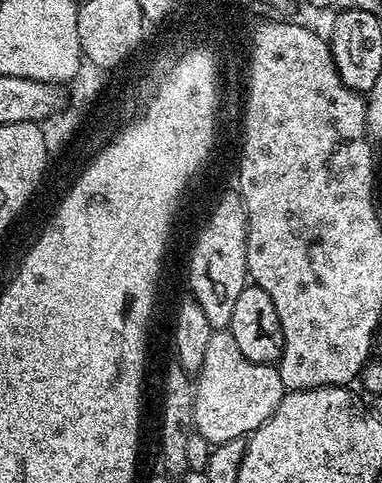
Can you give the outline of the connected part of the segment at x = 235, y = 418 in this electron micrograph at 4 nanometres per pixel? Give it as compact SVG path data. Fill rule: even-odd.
M227 329L217 330L210 336L210 344L206 344L202 368L194 378L192 421L195 433L213 444L251 435L271 418L285 393L280 371L275 365L246 360L234 336Z

